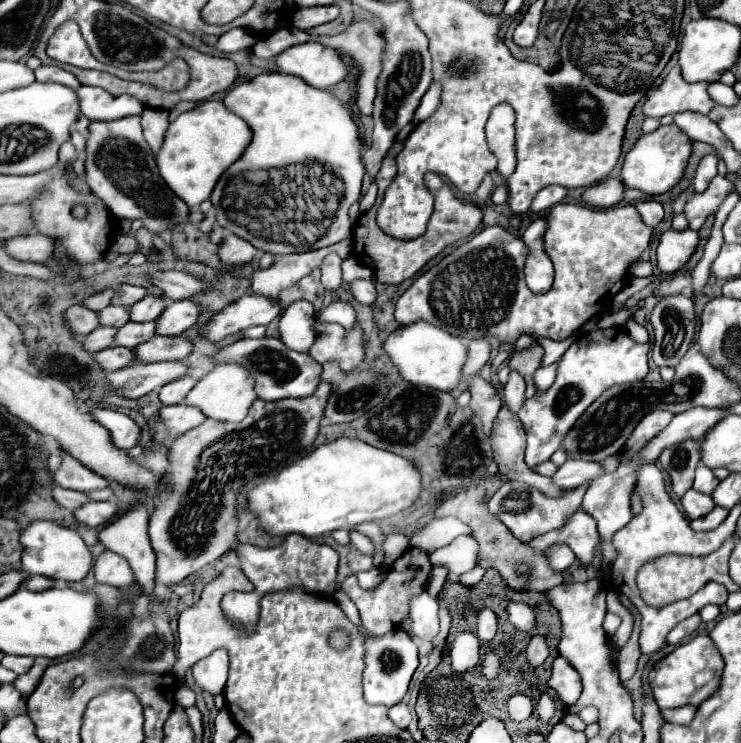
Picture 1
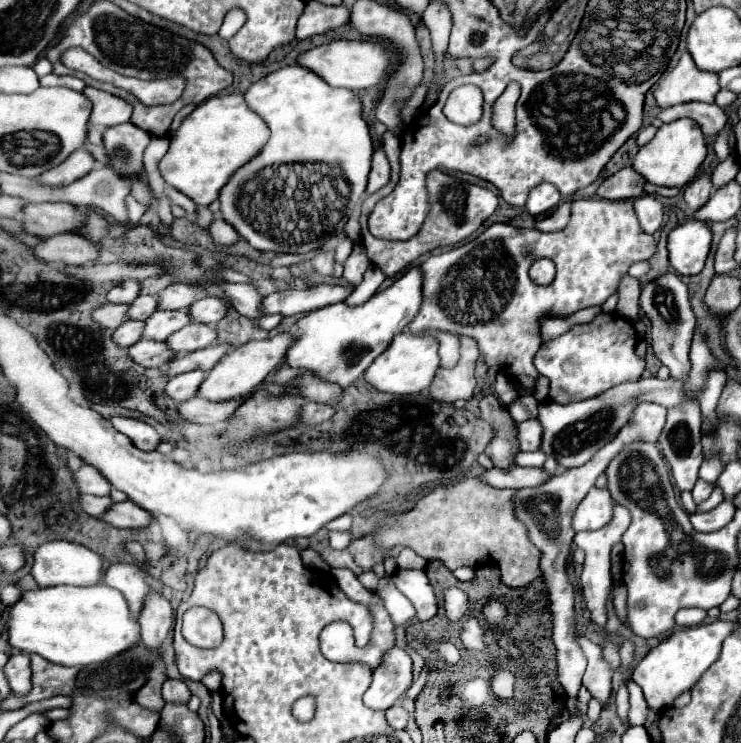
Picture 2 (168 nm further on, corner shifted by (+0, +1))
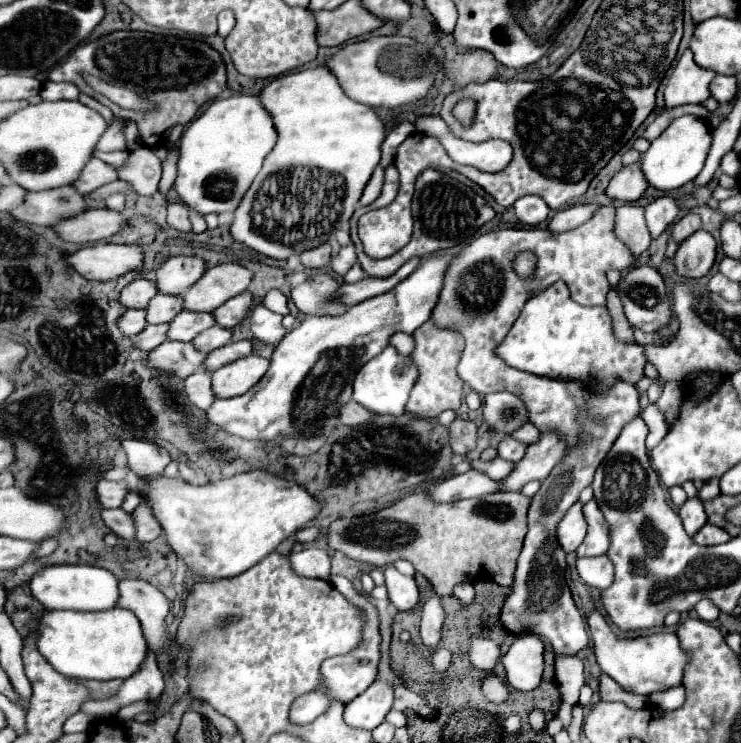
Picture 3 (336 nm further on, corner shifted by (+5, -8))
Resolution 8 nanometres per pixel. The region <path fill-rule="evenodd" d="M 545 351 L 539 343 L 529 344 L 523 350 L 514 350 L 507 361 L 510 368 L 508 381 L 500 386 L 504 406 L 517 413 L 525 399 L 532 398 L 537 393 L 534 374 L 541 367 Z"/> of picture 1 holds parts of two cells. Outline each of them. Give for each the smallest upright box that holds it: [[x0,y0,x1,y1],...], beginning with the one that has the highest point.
[[507,343,545,399],[500,371,526,413]]

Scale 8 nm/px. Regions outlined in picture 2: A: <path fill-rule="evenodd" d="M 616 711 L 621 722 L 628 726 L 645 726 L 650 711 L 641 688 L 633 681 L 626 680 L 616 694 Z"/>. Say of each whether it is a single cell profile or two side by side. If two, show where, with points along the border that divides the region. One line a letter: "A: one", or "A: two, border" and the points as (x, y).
A: two, border (626, 684), (629, 695), (628, 723)

